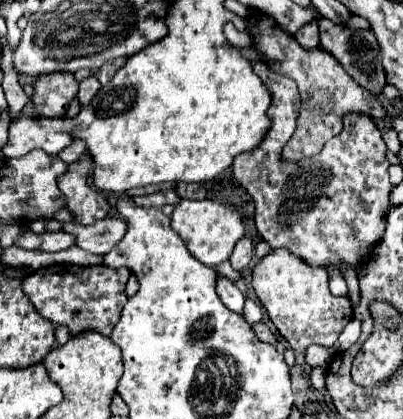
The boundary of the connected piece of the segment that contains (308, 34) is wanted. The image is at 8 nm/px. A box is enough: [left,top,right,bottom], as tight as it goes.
[295,22,319,48]

